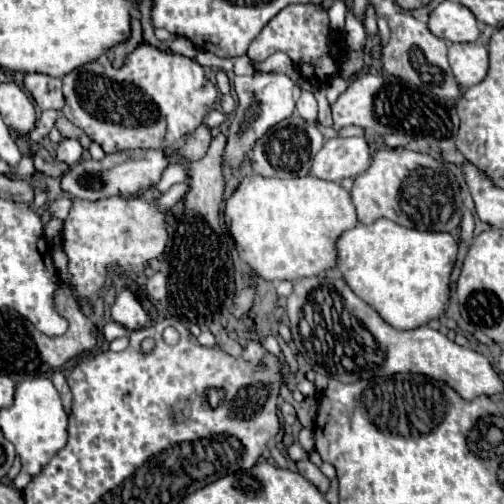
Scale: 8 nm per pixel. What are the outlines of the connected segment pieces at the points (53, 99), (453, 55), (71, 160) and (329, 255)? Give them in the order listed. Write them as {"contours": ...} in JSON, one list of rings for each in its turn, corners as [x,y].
{"contours":[[[[26,74],[24,86],[30,90],[40,110],[62,110],[64,108],[60,78],[52,78],[46,74]]],[[[478,42],[450,44],[448,60],[462,88],[470,88],[482,82],[488,74],[488,50]]],[[[72,138],[62,140],[60,146],[58,146],[58,150],[56,150],[56,158],[62,160],[62,162],[66,162],[68,166],[76,164],[82,158],[82,146],[80,146],[80,142],[72,140]]],[[[258,174],[246,176],[226,202],[226,218],[230,220],[230,234],[236,240],[240,258],[264,280],[298,280],[334,268],[338,264],[336,240],[342,232],[358,224],[350,192],[336,182],[326,182],[314,176],[292,180],[264,178]]]]}

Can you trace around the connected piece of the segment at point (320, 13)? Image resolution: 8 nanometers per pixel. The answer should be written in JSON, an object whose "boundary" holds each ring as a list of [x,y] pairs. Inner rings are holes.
{"boundary":[[[290,4],[280,10],[252,40],[248,48],[248,58],[252,62],[266,60],[274,52],[288,54],[300,68],[300,74],[310,80],[314,86],[326,86],[330,78],[338,74],[338,58],[330,54],[332,42],[338,42],[338,36],[328,26],[328,14],[322,6],[314,4]]]}

